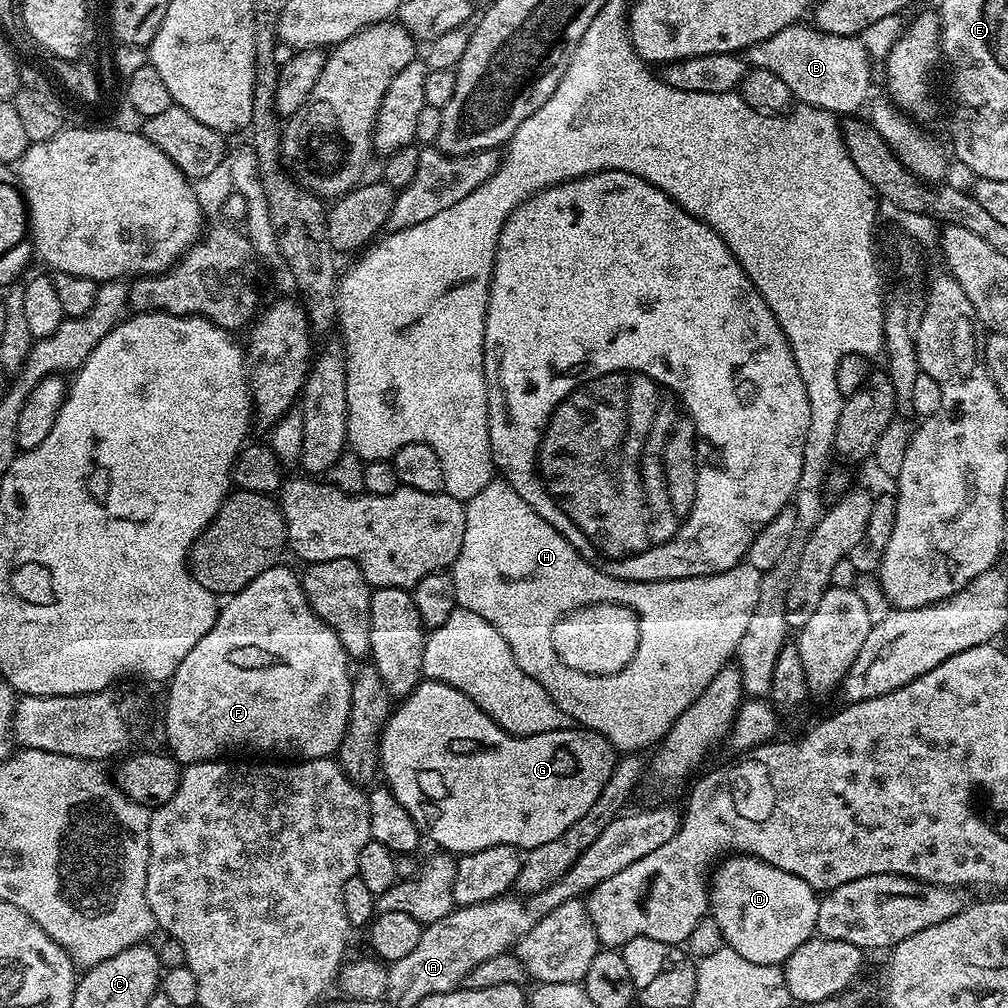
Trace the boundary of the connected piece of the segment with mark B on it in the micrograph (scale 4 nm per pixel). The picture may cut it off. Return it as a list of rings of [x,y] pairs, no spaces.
[[[797,22],[745,48],[742,56],[751,67],[778,74],[800,104],[809,104],[833,114],[856,114],[864,103],[864,107],[869,103],[874,60],[855,36],[830,36],[819,32],[815,26]]]

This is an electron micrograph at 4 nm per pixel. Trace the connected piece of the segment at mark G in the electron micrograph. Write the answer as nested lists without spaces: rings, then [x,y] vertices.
[[[424,678],[410,695],[403,697],[393,707],[384,731],[380,734],[378,768],[382,776],[384,772],[385,780],[383,781],[386,786],[391,789],[394,798],[403,806],[406,814],[410,814],[410,818],[416,823],[416,827],[420,829],[421,833],[427,839],[429,836],[440,847],[437,849],[448,854],[465,856],[471,852],[486,850],[490,846],[499,844],[509,844],[510,847],[517,850],[531,850],[546,842],[554,842],[554,838],[566,834],[566,830],[570,830],[570,826],[574,826],[574,822],[578,822],[578,818],[582,818],[582,814],[586,814],[586,810],[590,810],[590,806],[594,806],[594,802],[598,802],[598,794],[602,794],[602,790],[608,784],[617,759],[618,753],[612,747],[611,742],[602,734],[590,731],[589,728],[573,726],[562,730],[550,730],[546,734],[512,736],[506,730],[502,730],[502,726],[498,726],[498,722],[494,722],[494,718],[490,718],[490,714],[486,714],[473,700],[466,698],[466,694],[462,694],[462,690],[454,690],[454,686]]]

